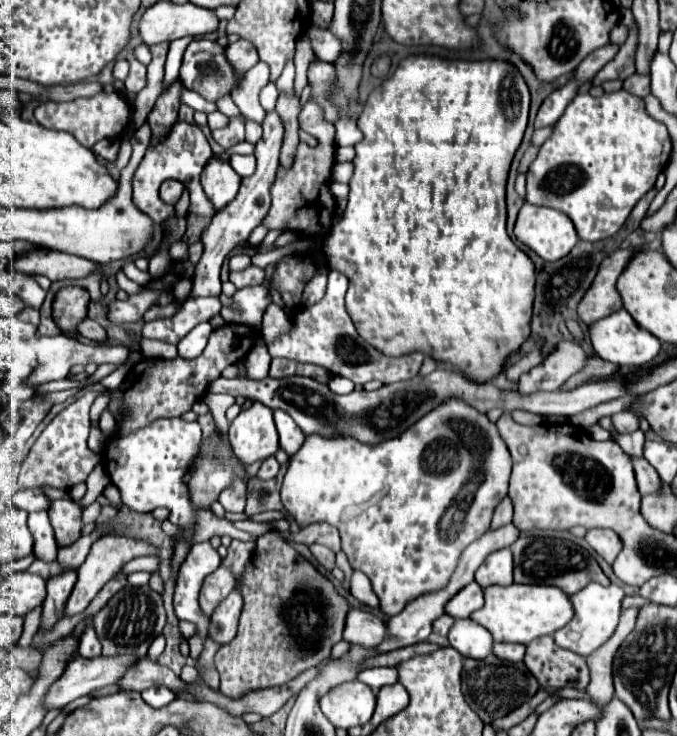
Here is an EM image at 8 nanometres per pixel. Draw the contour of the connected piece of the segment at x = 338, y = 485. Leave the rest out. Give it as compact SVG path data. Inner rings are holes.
M458 397L444 399L442 405L386 443L364 445L356 439L322 439L320 435L312 435L290 461L282 483L286 511L302 527L316 521L328 521L338 527L342 551L348 555L350 565L368 575L380 599L380 609L390 617L402 611L410 599L444 587L462 549L486 533L494 507L508 495L512 471L510 451L496 423Z

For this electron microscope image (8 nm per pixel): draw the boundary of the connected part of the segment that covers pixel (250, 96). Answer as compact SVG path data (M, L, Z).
M260 61L256 67L252 67L238 81L238 85L230 93L232 99L234 99L234 103L238 105L240 113L246 119L252 119L256 123L262 123L264 117L266 117L266 111L258 103L258 95L260 95L260 89L268 83L268 77L270 77L270 69L266 67L266 63Z

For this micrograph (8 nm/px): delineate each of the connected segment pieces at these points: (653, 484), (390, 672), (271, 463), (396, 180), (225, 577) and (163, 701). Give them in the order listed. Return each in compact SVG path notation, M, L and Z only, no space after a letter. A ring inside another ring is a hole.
M630 457L630 459L632 459L632 465L634 465L634 473L636 473L640 493L644 495L644 493L650 493L650 491L658 491L660 477L658 477L656 469L644 457Z
M374 667L370 671L360 671L358 681L366 683L374 693L378 693L380 687L392 685L398 681L398 671L396 667Z
M268 457L268 459L264 459L264 463L262 463L262 467L260 467L260 471L258 471L256 477L262 479L262 481L274 479L278 475L278 469L280 469L280 463L274 457Z
M408 55L400 61L396 73L388 77L382 85L382 91L374 91L358 117L358 127L364 133L364 139L356 145L354 157L354 175L350 179L348 207L340 223L332 225L330 233L324 239L324 255L330 269L344 273L350 281L346 293L346 309L358 327L358 333L378 351L390 357L408 355L410 351L422 351L436 361L454 365L470 379L488 381L498 375L504 367L504 359L518 351L518 347L530 335L530 311L534 301L534 263L532 259L514 245L514 241L506 233L506 179L512 157L522 141L526 123L528 123L528 107L530 107L530 91L524 75L508 61L488 59L488 61L448 61L436 55Z
M220 565L214 573L210 573L204 579L202 591L200 591L200 609L210 615L214 607L228 595L228 591L236 585L236 577L230 567Z
M150 687L150 689L142 691L142 699L150 707L158 709L158 707L166 707L174 699L174 693L168 687Z

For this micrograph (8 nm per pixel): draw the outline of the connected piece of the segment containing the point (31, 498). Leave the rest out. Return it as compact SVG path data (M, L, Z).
M22 489L16 493L16 507L26 511L40 511L48 509L50 501L42 495L40 489Z

